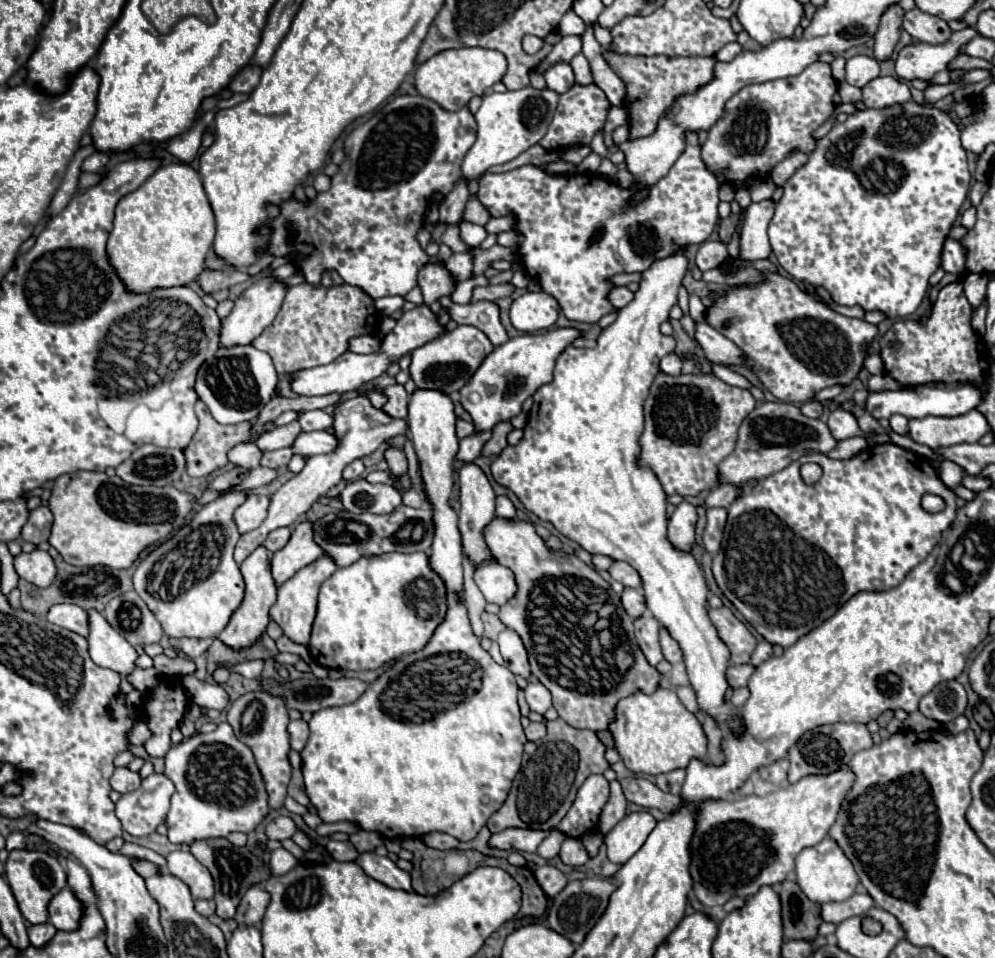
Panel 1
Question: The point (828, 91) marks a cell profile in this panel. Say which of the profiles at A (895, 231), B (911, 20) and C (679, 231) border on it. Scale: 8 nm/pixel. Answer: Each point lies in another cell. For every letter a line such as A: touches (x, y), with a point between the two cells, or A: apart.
A: touches (815, 148)
B: apart
C: touches (707, 168)

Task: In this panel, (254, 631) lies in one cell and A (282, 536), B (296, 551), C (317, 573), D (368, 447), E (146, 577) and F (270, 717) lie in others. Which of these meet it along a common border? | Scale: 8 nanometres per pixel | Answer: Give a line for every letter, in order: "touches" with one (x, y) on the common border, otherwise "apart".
A: touches (267, 549)
B: touches (271, 572)
C: touches (273, 604)
D: touches (250, 553)
E: touches (239, 604)
F: apart

